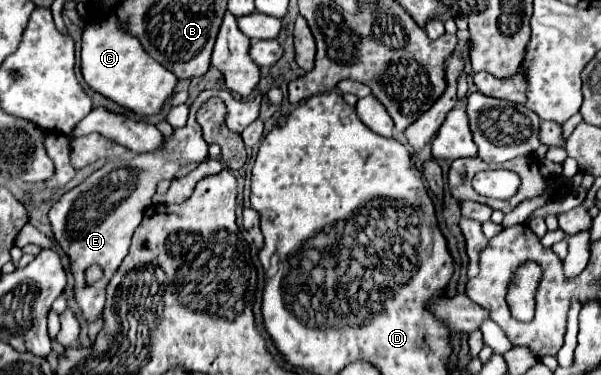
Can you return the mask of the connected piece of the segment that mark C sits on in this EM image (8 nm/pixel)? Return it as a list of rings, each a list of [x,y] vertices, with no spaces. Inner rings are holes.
[[[114,16],[94,20],[84,28],[80,62],[84,82],[94,92],[106,96],[108,100],[116,102],[122,108],[128,108],[138,116],[158,114],[166,100],[172,98],[174,88],[178,84],[178,78],[164,66],[160,66],[156,60],[152,60],[144,52],[138,38],[126,34]]]

